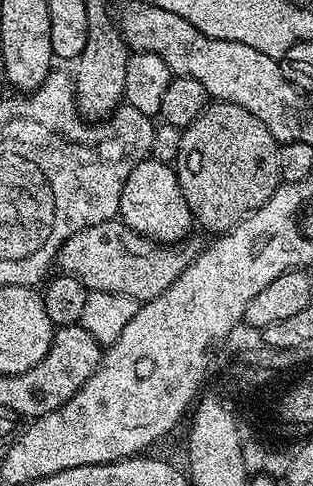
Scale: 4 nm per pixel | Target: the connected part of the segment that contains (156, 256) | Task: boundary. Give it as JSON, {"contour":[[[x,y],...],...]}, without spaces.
{"contour":[[[116,218],[76,231],[58,251],[55,263],[64,274],[83,281],[90,291],[123,293],[132,299],[144,301],[159,297],[165,287],[181,276],[183,269],[191,262],[191,255],[183,248],[181,245],[166,245],[148,239]]]}

